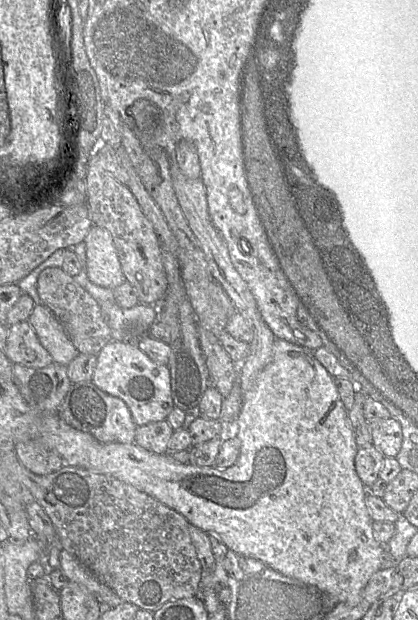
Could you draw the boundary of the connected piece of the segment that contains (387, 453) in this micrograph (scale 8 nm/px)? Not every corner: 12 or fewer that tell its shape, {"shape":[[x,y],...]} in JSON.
{"shape":[[372,420],[374,445],[385,457],[396,457],[402,445],[398,421]]}

